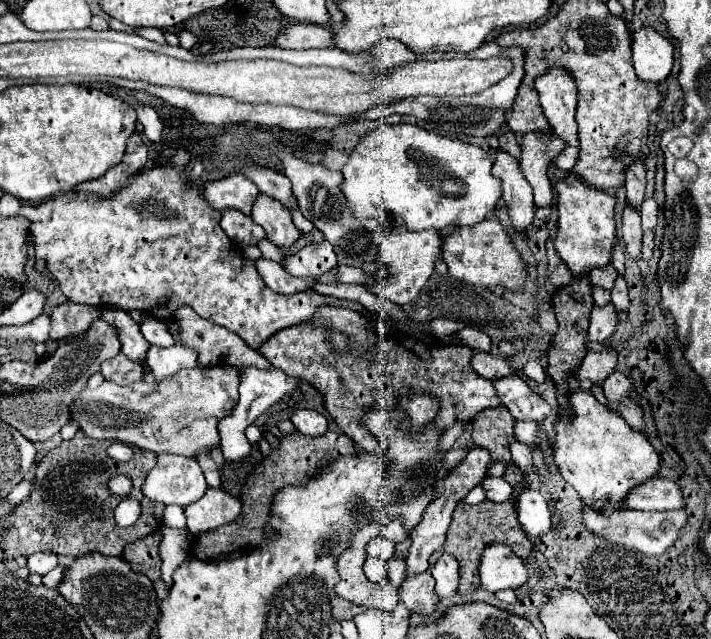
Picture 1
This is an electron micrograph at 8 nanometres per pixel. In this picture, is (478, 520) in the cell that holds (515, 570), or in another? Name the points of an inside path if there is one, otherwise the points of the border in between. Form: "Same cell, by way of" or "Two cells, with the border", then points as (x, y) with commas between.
Two cells, with the border (480, 586), (479, 564), (483, 550), (489, 544), (499, 543), (507, 545), (519, 558), (524, 560)

